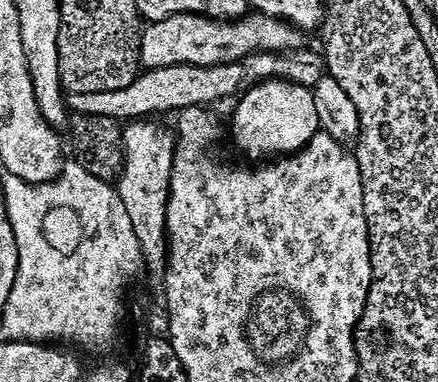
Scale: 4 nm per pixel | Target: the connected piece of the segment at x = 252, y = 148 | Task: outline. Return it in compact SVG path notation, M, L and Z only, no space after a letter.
M259 84L252 92L241 95L238 107L234 110L234 142L250 158L274 160L279 156L289 156L303 150L320 133L316 116L316 100L310 92L290 92L294 94L266 94L267 87Z

